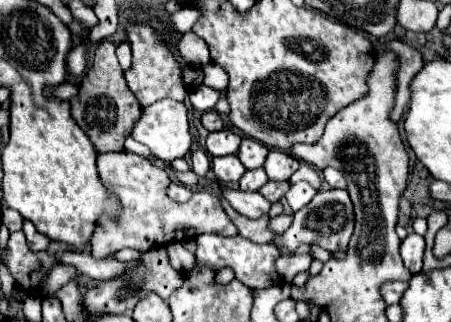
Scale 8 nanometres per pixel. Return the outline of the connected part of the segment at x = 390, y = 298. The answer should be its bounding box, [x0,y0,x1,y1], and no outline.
[382,281,408,305]

